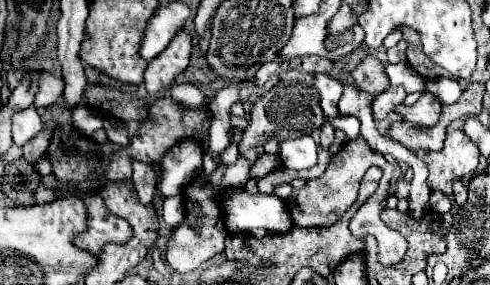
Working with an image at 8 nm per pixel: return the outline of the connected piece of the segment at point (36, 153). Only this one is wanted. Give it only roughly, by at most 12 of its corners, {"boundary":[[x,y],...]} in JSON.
{"boundary":[[44,127],[24,145],[24,157],[34,165],[46,153],[54,127]]}

